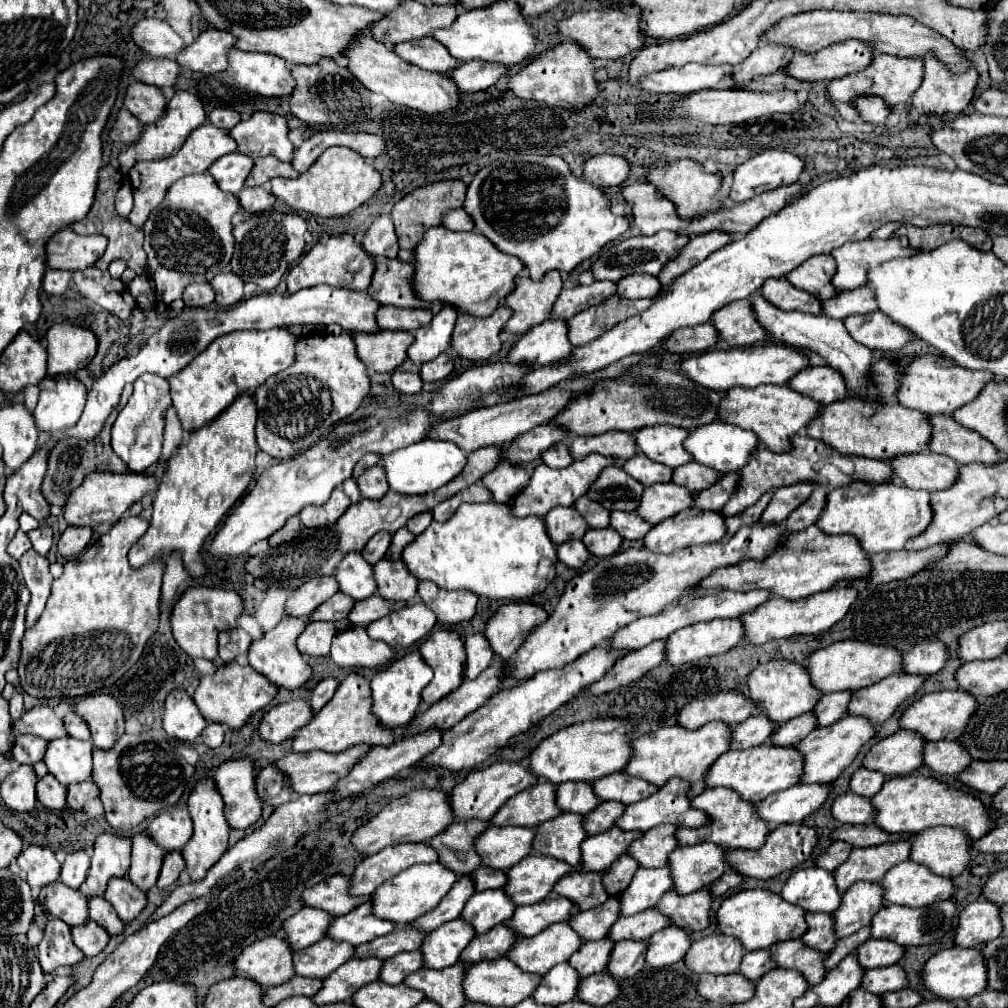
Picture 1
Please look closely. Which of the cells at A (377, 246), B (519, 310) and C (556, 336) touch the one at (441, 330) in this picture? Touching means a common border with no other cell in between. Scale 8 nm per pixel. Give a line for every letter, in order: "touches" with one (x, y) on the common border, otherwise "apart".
A: apart
B: apart
C: apart

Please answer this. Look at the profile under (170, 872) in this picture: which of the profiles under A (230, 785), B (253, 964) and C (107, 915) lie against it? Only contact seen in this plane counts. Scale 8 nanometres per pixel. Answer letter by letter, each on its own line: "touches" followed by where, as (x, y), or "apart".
A: apart
B: apart
C: apart

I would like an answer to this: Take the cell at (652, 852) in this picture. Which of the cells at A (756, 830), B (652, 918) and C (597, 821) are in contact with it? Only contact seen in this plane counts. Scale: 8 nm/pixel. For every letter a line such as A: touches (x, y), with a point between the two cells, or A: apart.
A: touches (675, 837)
B: apart
C: apart

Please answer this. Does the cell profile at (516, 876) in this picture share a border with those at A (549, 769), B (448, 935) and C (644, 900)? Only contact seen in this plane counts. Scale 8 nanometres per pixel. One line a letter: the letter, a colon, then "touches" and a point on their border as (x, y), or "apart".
A: apart
B: apart
C: apart

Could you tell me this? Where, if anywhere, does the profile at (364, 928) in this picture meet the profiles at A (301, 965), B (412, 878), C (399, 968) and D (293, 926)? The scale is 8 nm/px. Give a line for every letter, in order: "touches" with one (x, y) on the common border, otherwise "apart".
A: touches (339, 942)
B: touches (379, 917)
C: apart
D: touches (327, 926)

